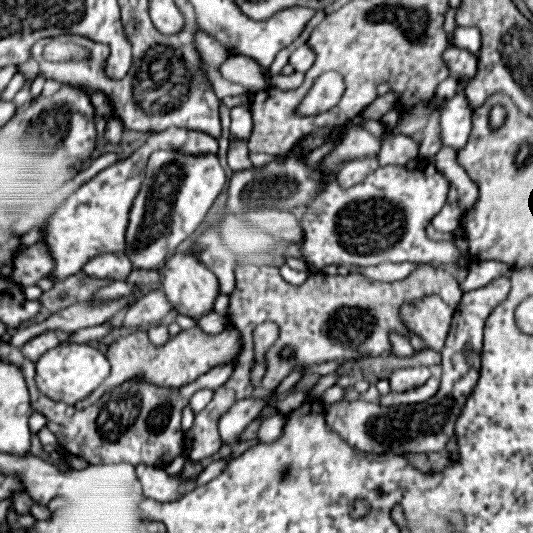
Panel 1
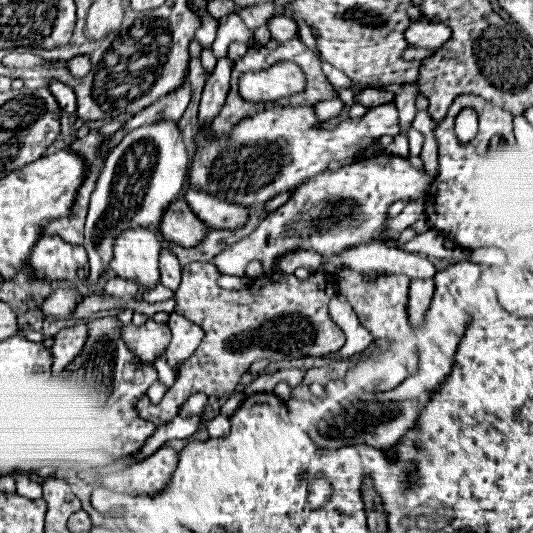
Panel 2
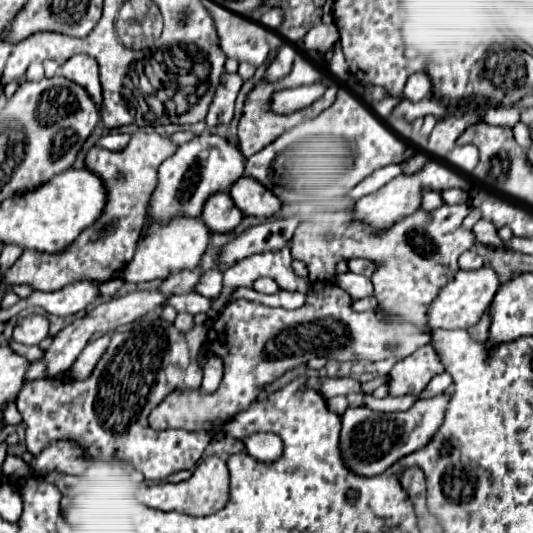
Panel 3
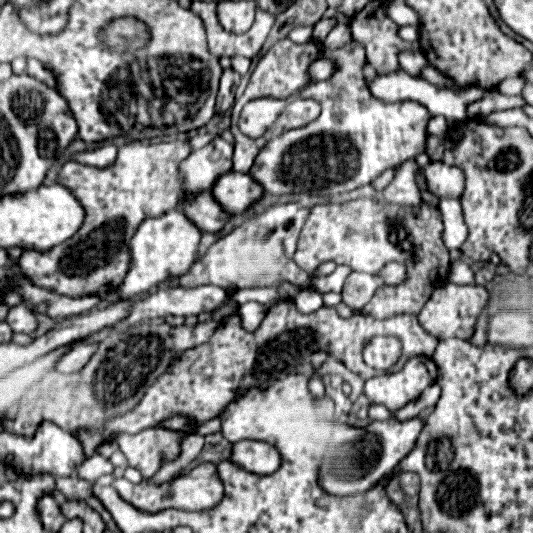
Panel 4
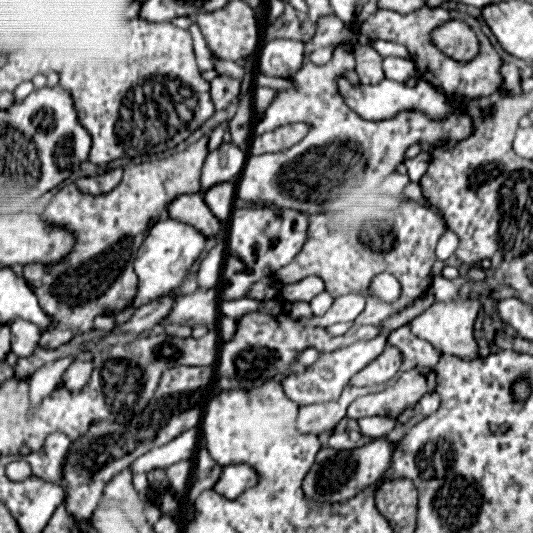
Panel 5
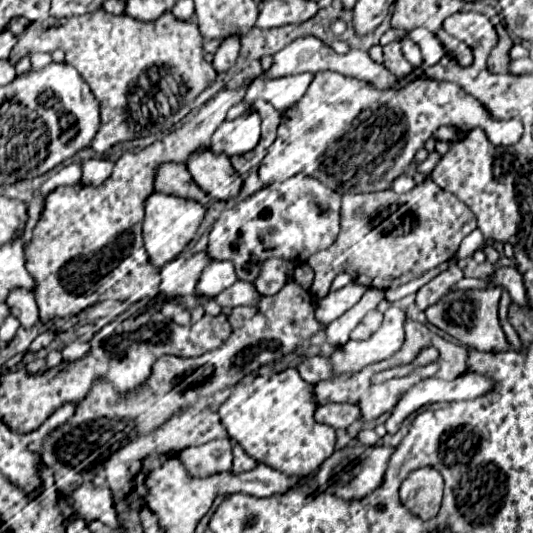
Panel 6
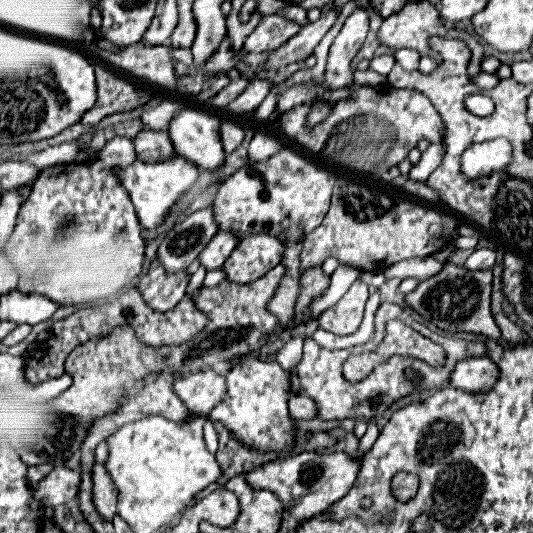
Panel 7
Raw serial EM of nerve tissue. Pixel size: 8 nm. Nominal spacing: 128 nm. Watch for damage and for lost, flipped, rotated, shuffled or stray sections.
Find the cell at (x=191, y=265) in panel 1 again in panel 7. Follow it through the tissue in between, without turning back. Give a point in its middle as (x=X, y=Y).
(x=154, y=188)

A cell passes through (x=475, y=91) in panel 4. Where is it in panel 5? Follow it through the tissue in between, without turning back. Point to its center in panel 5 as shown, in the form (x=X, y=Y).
(x=374, y=102)

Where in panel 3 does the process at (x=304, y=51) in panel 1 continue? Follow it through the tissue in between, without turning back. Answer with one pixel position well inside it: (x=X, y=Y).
(x=321, y=39)

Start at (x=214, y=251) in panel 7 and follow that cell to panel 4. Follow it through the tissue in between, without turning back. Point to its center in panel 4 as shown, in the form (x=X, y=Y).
(x=178, y=301)

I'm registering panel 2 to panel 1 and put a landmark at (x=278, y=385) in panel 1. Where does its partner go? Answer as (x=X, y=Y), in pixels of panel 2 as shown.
(x=234, y=381)

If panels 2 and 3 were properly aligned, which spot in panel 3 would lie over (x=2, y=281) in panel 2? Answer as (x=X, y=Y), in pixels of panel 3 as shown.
(x=40, y=296)

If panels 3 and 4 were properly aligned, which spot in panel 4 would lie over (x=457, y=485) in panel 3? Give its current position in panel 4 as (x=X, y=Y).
(x=447, y=493)

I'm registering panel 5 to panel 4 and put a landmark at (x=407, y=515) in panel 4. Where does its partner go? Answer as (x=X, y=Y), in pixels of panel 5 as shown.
(x=401, y=521)

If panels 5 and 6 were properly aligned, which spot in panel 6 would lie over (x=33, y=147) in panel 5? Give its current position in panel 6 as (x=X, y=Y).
(x=37, y=131)

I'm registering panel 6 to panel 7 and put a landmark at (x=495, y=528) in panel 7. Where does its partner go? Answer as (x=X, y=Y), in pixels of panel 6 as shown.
(x=516, y=530)

